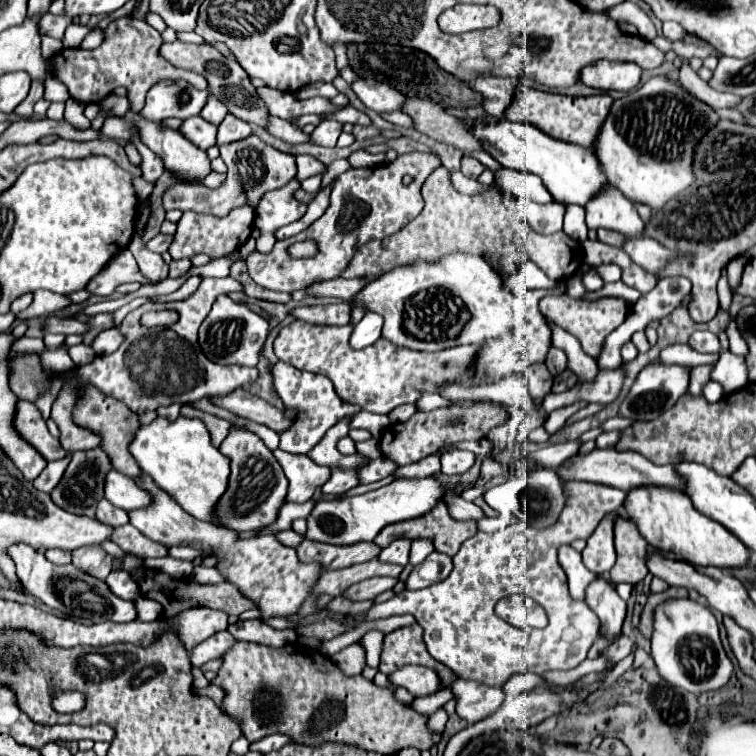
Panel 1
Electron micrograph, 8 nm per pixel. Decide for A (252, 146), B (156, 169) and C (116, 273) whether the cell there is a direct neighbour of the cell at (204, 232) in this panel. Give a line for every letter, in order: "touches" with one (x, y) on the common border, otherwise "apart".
A: touches (221, 216)
B: apart
C: apart

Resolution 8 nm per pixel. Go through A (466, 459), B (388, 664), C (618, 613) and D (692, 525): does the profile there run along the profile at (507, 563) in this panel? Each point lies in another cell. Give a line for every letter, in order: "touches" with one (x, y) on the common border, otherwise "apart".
A: apart
B: touches (432, 655)
C: touches (596, 616)
D: touches (625, 500)

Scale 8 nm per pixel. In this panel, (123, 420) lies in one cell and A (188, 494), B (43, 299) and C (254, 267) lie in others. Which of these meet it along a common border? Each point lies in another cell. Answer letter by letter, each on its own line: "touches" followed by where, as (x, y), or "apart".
A: touches (132, 454)
B: apart
C: apart

